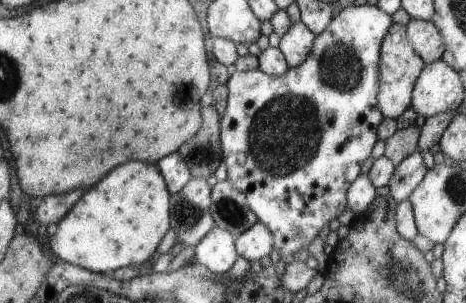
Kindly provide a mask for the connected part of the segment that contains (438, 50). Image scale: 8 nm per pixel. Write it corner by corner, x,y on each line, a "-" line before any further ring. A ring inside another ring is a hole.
410,19
406,25
406,31
414,46
415,53
426,64
442,59
444,53
443,36
434,23

